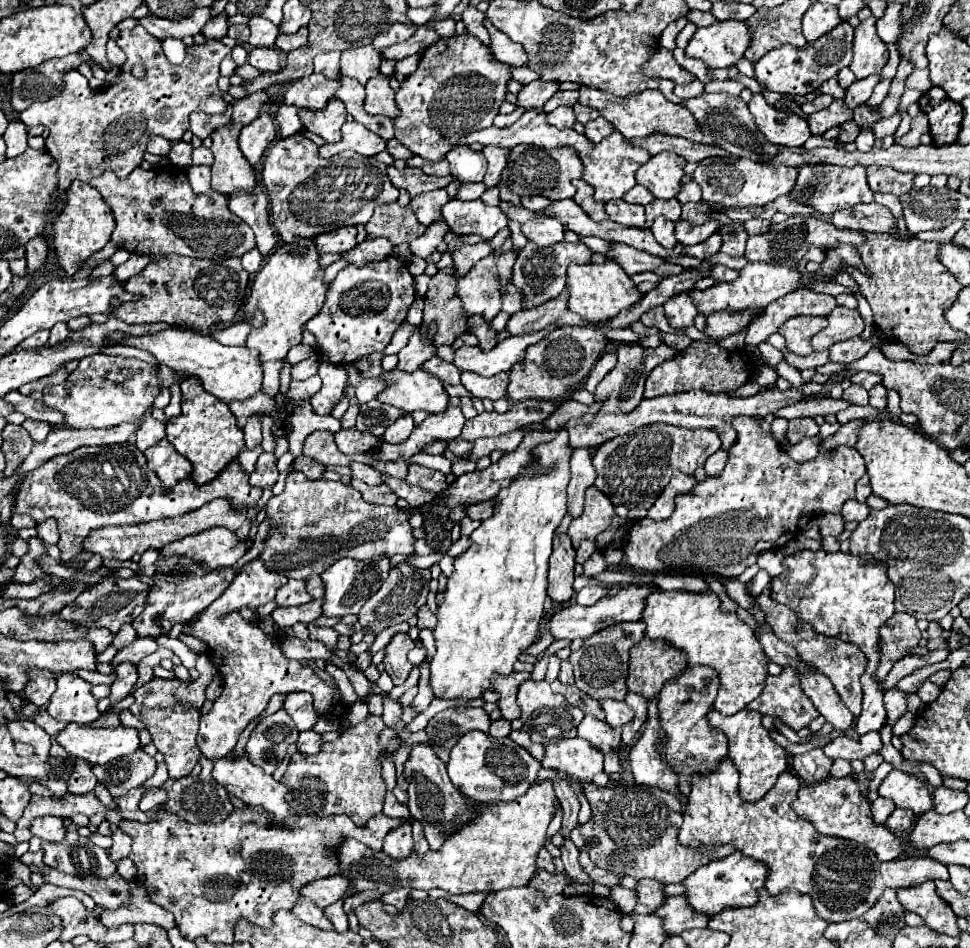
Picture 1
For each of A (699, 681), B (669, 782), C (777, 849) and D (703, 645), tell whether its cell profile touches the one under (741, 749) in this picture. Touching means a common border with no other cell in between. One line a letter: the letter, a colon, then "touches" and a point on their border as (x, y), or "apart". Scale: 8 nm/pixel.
A: touches (718, 729)
B: apart
C: touches (738, 782)
D: touches (728, 715)

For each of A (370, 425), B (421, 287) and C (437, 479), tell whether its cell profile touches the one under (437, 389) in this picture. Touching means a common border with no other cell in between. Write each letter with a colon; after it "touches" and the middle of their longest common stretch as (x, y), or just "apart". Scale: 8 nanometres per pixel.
A: touches (392, 405)
B: apart
C: apart

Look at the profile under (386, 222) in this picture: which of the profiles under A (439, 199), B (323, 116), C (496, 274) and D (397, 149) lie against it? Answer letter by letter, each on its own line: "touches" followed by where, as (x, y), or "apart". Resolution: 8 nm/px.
A: touches (416, 216)
B: apart
C: apart
D: apart

